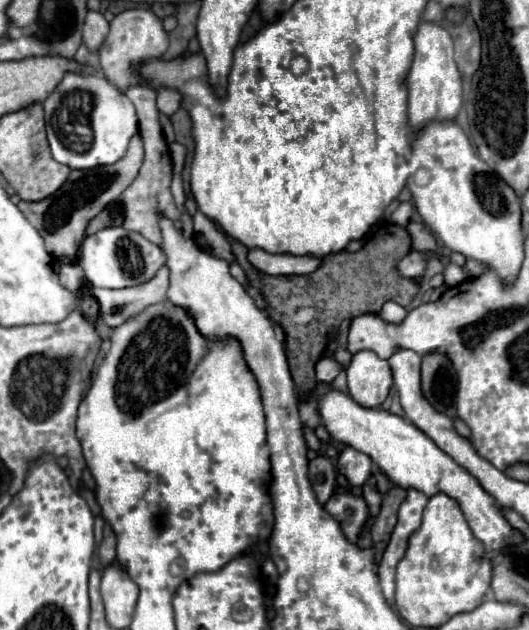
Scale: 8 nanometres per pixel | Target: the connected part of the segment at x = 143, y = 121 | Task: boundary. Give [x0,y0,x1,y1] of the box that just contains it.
[123,84,181,244]

